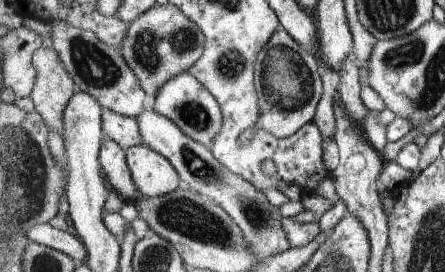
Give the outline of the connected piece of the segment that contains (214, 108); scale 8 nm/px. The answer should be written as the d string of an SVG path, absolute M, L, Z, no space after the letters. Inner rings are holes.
M186 70L168 80L160 88L151 105L157 112L169 117L182 131L211 149L214 137L223 128L221 105L214 94L190 71Z

